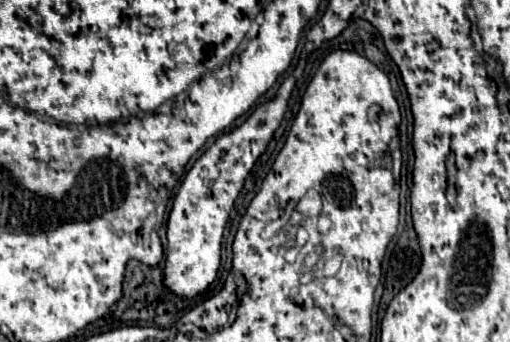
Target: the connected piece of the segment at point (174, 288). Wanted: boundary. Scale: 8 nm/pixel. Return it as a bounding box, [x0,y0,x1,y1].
[164,51,308,299]

